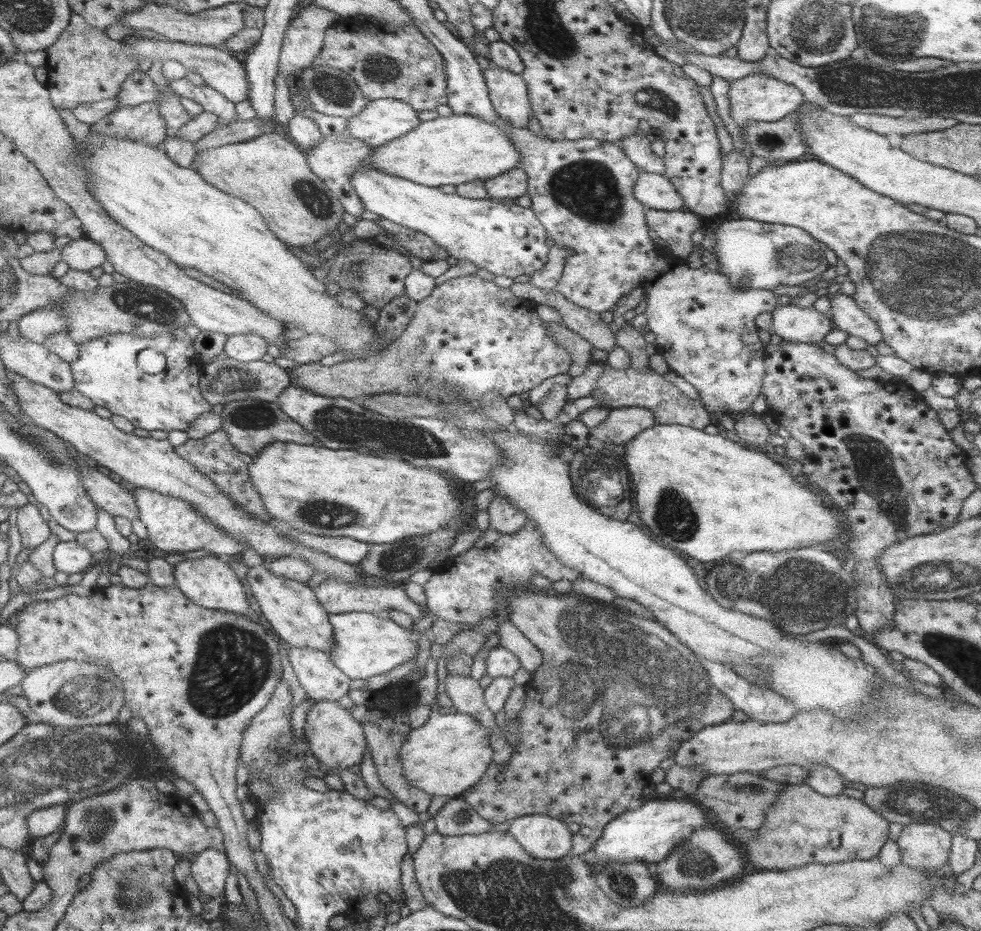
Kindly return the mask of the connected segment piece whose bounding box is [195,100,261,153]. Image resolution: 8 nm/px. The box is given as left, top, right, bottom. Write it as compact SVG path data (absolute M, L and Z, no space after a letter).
M247 100L236 104L238 120L228 126L217 126L217 128L198 139L195 142L197 152L209 148L218 148L218 145L237 143L257 137L260 133L260 122L254 120L255 114L252 105Z

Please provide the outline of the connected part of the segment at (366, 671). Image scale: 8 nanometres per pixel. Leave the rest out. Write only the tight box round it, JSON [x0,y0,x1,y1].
[328,612,419,680]

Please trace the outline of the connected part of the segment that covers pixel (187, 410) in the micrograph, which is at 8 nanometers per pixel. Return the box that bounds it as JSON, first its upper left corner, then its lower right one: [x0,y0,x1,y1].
[70,326,212,430]

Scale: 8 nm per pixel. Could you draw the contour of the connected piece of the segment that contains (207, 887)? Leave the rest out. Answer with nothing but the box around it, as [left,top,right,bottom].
[191,847,230,900]

